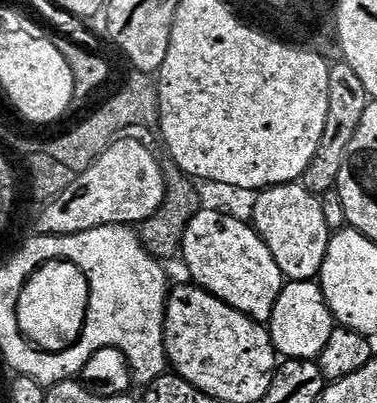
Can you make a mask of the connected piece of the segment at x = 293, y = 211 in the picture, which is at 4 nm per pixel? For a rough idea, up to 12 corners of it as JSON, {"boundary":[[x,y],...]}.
{"boundary":[[300,181],[254,198],[251,225],[288,281],[320,275],[331,237]]}

